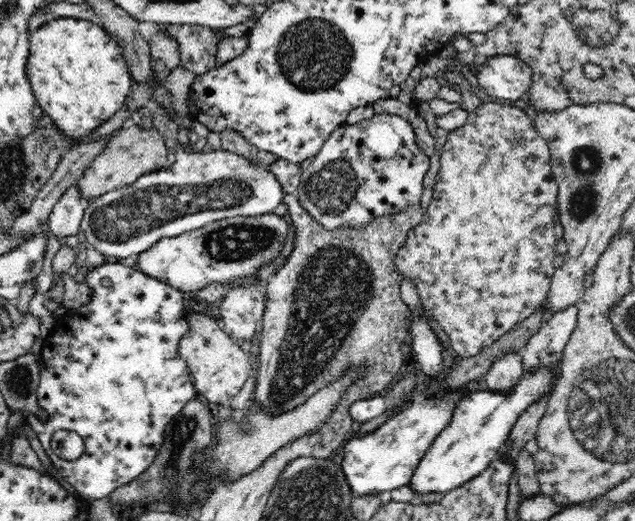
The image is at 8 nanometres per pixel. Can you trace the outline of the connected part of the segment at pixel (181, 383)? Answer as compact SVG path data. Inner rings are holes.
M121 263L104 264L104 266L92 268L86 274L81 275L80 278L82 281L88 283L88 287L92 289L92 300L88 304L80 306L80 308L66 308L66 312L55 319L55 325L51 333L44 339L45 351L39 355L41 369L37 388L37 403L40 412L27 414L24 422L38 436L46 455L48 455L48 458L53 463L54 469L80 495L80 498L86 502L87 500L106 498L106 496L109 496L118 488L129 484L132 480L136 480L142 472L146 472L156 460L156 456L158 456L158 451L163 443L166 425L173 416L176 416L186 406L187 402L198 398L198 394L195 391L193 379L191 378L186 361L178 352L179 340L189 329L189 322L187 321L188 314L184 307L188 295L161 280L156 280L154 277L148 276L145 272L134 270L134 268L124 266ZM56 430L72 430L76 434L79 434L85 444L83 457L68 461L55 455L51 447L51 438Z

